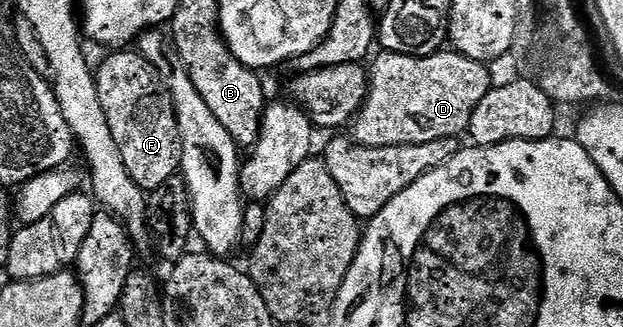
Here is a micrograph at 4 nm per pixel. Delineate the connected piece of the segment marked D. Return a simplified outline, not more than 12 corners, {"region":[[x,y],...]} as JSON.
{"region":[[387,51],[350,125],[366,147],[459,138],[494,80],[455,51]]}

